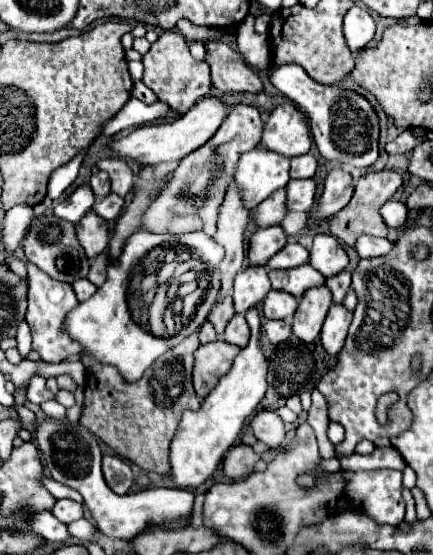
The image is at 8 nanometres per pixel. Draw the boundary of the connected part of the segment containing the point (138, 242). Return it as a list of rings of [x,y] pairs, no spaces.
[[[139,230],[135,234],[131,234],[125,242],[125,248],[123,248],[123,254],[119,256],[117,262],[111,262],[107,266],[107,280],[105,284],[85,302],[81,302],[75,310],[71,310],[67,314],[67,322],[65,322],[65,328],[67,332],[83,344],[83,352],[85,354],[93,354],[99,362],[105,362],[105,364],[111,364],[115,366],[125,380],[133,382],[133,380],[139,380],[143,376],[143,372],[161,356],[165,354],[169,348],[177,346],[183,338],[187,338],[191,332],[195,332],[203,320],[207,318],[209,314],[209,308],[205,304],[205,308],[201,310],[195,310],[195,320],[189,322],[189,326],[185,326],[179,334],[171,336],[171,338],[157,338],[153,336],[151,332],[143,330],[139,324],[133,322],[131,318],[131,312],[129,312],[129,304],[127,304],[127,288],[129,288],[129,272],[131,268],[153,248],[165,244],[165,242],[181,242],[185,244],[188,242],[188,246],[191,248],[197,248],[197,250],[211,250],[211,262],[220,262],[224,258],[224,249],[221,252],[221,246],[217,244],[213,238],[211,238],[211,246],[209,246],[209,240],[205,240],[205,233],[202,231],[191,232],[191,234],[153,234],[153,232],[147,232],[147,230]]]

